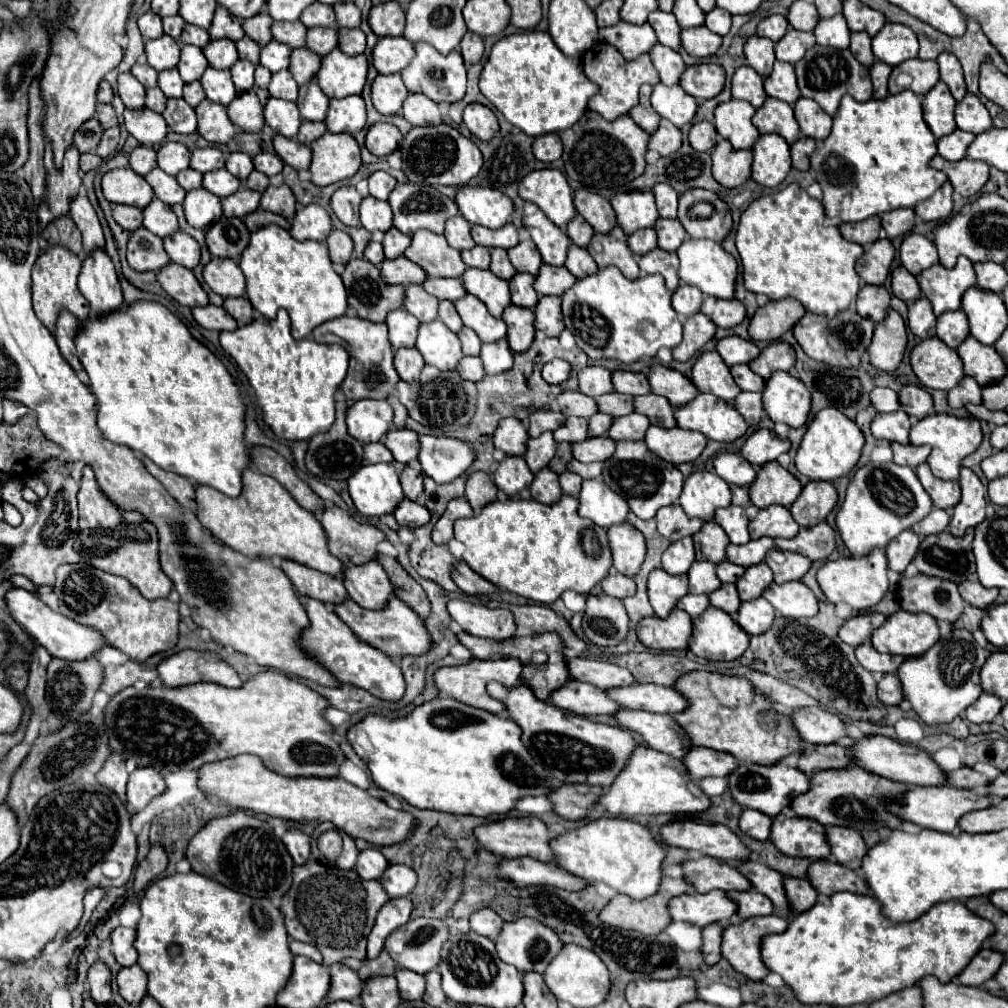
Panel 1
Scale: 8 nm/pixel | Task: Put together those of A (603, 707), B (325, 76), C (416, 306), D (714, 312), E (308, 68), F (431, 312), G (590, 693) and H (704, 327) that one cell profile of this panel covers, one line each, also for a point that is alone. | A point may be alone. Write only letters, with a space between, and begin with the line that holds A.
A G
B
C F
D
E
H

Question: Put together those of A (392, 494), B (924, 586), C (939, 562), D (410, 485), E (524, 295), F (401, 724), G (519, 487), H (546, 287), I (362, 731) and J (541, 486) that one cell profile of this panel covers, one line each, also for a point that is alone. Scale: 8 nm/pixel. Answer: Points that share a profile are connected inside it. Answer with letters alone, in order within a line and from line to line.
A
B
C
D
E
F I
G
H
J

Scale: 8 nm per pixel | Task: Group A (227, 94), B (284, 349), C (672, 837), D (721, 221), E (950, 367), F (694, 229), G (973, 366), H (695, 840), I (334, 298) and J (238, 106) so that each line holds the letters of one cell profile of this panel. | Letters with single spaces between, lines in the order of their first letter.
A
B
C H
D F
E
G
I
J

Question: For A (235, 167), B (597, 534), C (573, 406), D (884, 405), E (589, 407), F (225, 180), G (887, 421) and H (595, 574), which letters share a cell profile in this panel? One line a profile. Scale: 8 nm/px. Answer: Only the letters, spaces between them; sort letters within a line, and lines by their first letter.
A
B H
C E
D
F
G

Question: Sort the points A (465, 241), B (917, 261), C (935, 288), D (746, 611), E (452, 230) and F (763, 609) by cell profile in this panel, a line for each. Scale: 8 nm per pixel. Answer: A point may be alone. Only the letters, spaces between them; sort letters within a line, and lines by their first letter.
A E
B
C
D F

